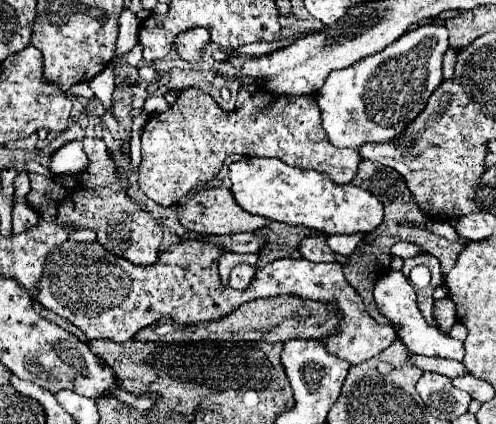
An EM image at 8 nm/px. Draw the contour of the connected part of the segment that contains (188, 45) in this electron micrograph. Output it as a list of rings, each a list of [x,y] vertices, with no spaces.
[[[194,28],[194,30],[184,30],[176,36],[176,52],[182,60],[186,62],[200,62],[204,46],[208,44],[210,34],[204,28]]]

